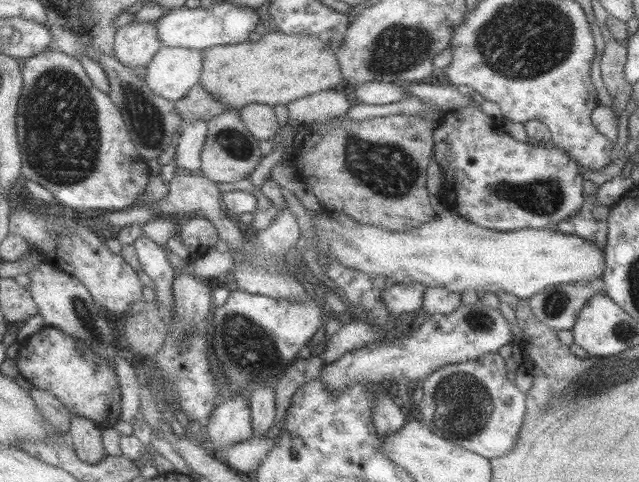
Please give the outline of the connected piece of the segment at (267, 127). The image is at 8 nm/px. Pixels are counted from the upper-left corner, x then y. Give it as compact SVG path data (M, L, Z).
M251 103L240 109L247 128L261 140L269 140L279 132L279 120L273 105Z

